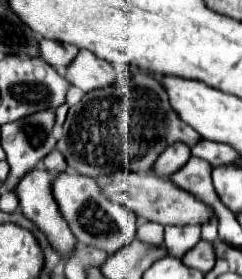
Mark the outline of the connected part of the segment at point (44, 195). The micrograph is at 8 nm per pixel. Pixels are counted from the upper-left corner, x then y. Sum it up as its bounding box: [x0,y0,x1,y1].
[16,167,76,255]

